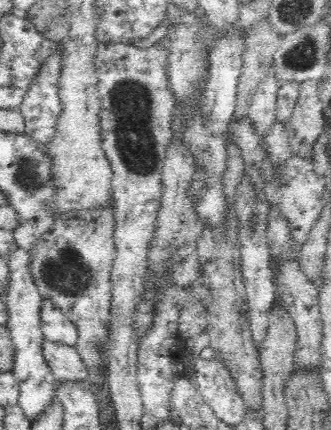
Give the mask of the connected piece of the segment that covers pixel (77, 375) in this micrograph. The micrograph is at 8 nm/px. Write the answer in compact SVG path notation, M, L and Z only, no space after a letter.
M43 339L43 355L57 382L63 384L65 380L68 382L82 380L86 385L90 385L89 371L74 346Z

